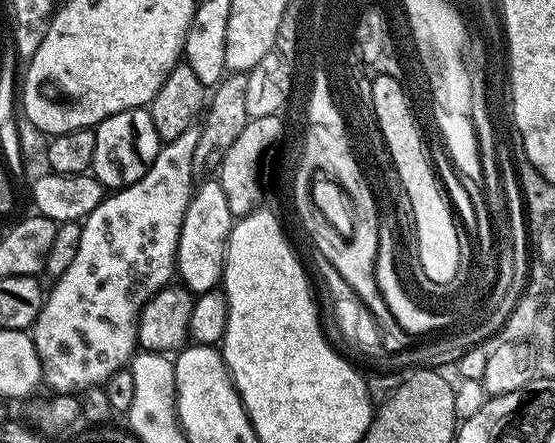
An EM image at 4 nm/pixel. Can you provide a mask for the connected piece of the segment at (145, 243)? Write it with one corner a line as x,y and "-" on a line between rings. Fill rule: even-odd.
193,124
184,129
182,136
174,136
174,140
163,143
160,155
142,180
109,193
83,220
74,261
60,278
51,283
52,290
50,286
44,306
30,328
32,343
38,352
43,385
48,385
52,392
71,394
81,392
87,386
99,387
114,372
125,369
131,363
133,354
137,353
141,309
156,293
167,287
176,274
178,236
188,201
192,198
192,173
198,170
194,150
199,134
200,126

